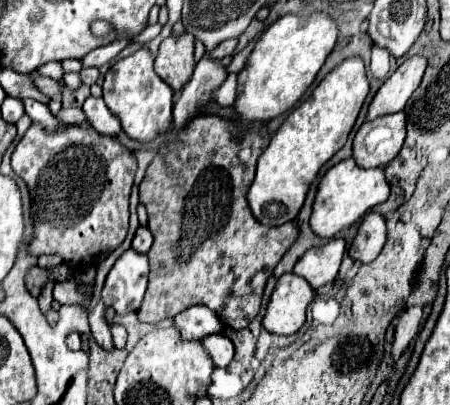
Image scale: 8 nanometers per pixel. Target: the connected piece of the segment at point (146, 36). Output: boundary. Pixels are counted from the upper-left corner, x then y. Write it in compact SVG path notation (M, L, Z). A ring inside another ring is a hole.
M157 22L157 24L151 24L147 30L143 30L143 32L135 38L135 42L137 42L137 44L147 44L147 42L151 42L159 32L161 32L161 24L159 24L159 22Z

